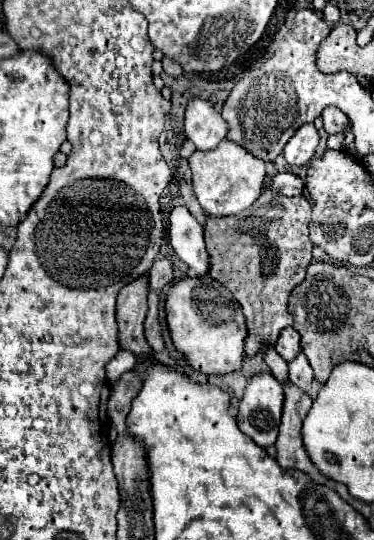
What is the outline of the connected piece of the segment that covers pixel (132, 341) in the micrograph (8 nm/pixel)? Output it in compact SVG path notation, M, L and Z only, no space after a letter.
M148 274L144 278L136 278L128 286L124 286L118 294L118 330L120 330L120 346L132 350L136 356L152 356L152 348L148 346L142 322L146 318L146 298L148 298Z

